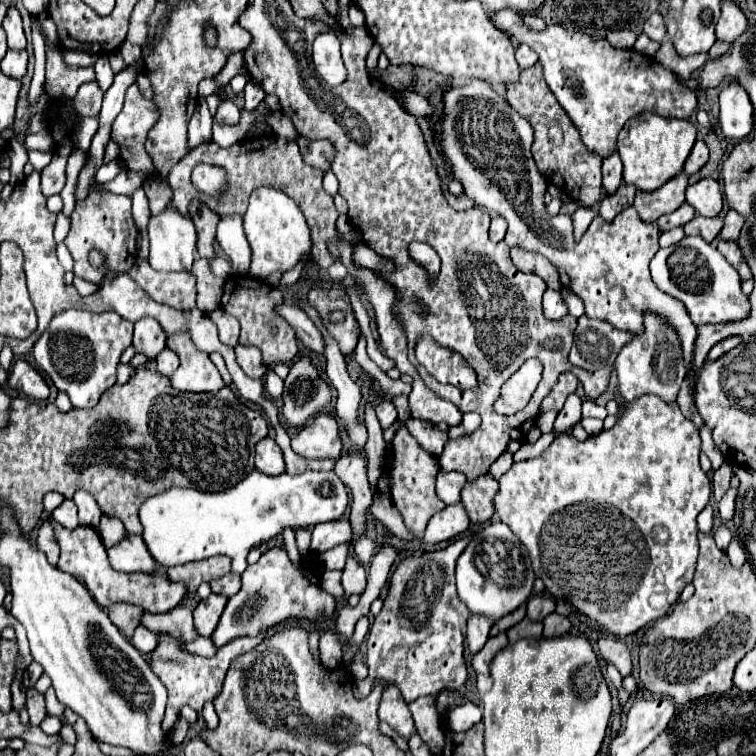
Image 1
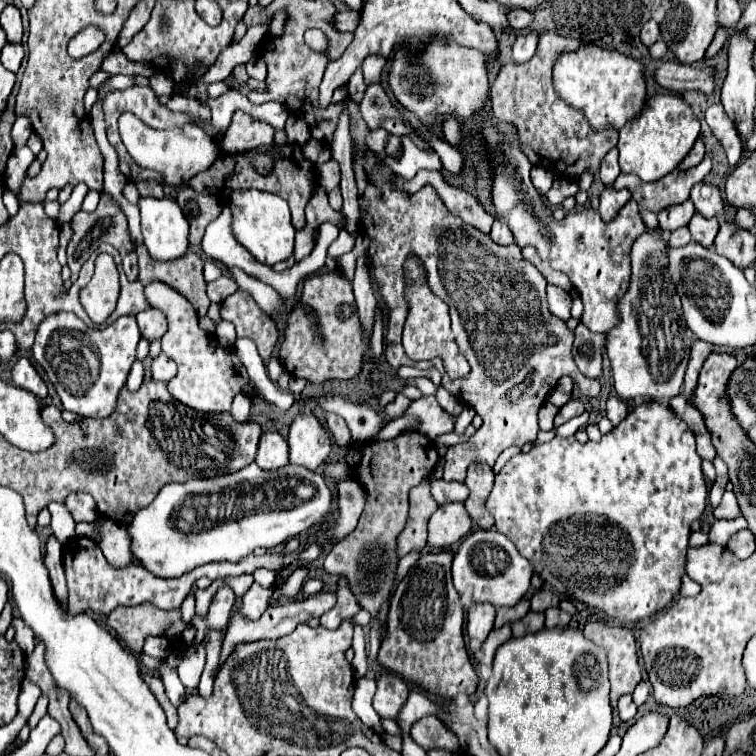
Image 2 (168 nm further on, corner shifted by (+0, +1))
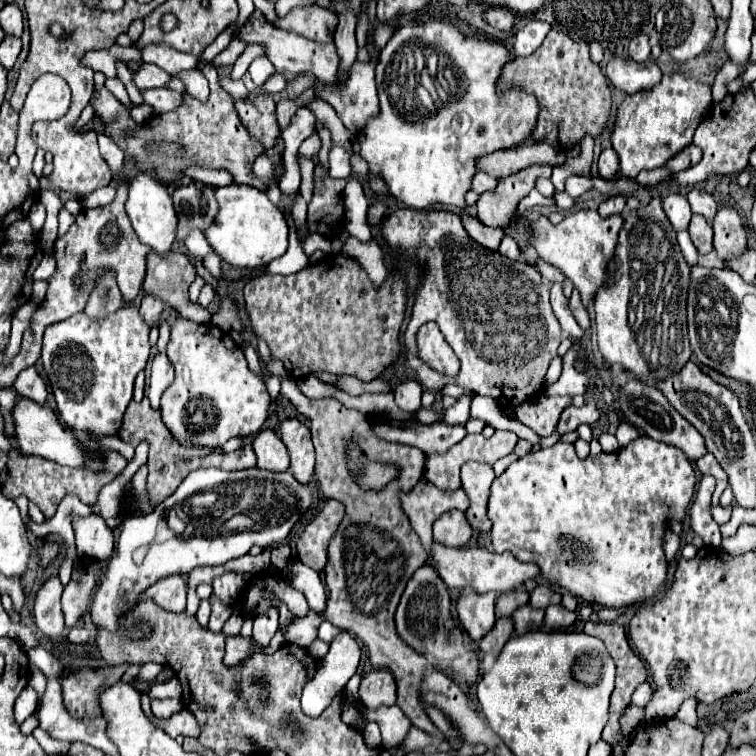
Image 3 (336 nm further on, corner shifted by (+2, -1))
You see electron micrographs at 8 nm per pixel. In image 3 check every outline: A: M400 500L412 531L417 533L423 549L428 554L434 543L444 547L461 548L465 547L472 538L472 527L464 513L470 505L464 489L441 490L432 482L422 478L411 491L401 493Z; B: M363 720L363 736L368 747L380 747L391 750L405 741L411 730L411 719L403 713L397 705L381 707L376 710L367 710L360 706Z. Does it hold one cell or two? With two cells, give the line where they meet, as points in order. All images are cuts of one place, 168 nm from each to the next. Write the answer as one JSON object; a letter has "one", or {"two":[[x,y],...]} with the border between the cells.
{"A":{"two":[[463,512],[458,508],[451,508],[431,525],[431,538],[434,542]]},"B":{"two":[[363,723],[373,720],[378,725],[382,745]]}}

